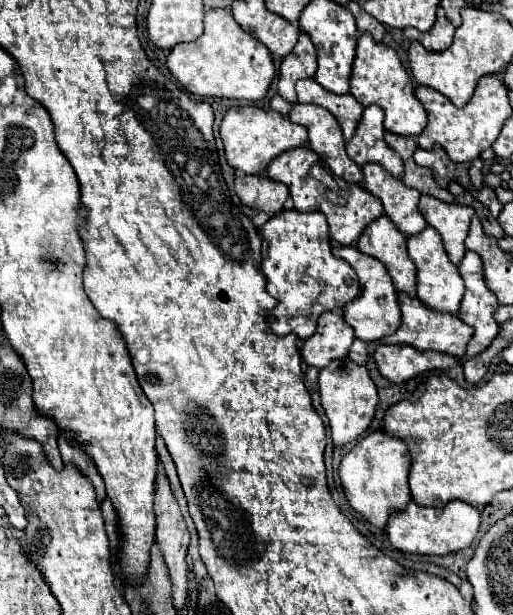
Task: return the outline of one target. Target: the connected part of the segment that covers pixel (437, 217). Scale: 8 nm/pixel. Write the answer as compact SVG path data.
M421 195L419 209L427 223L439 231L445 243L445 251L451 263L459 265L465 255L465 237L469 233L469 221L473 217L473 209L457 203L441 203L431 195Z

